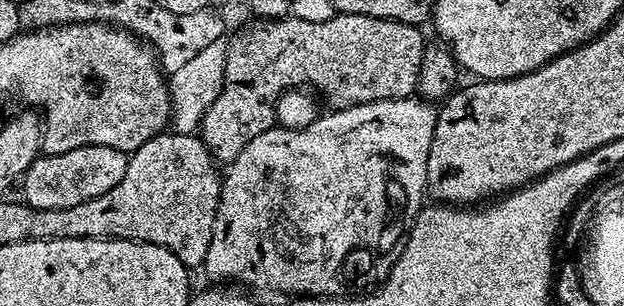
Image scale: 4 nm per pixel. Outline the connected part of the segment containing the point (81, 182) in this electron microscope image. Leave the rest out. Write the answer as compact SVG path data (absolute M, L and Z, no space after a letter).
M81 146L72 148L72 152L43 153L20 179L21 197L32 208L72 208L72 204L84 204L84 200L92 200L120 184L127 157L127 151L112 146Z

